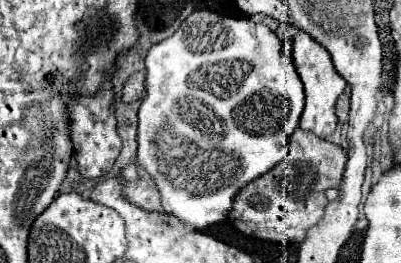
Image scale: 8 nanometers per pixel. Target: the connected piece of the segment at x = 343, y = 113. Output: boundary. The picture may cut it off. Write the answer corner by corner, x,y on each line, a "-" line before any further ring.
345,87
345,91
341,93
341,97
337,101
337,117
339,117
339,123
347,123
347,119
349,119
349,95
351,95
351,89

